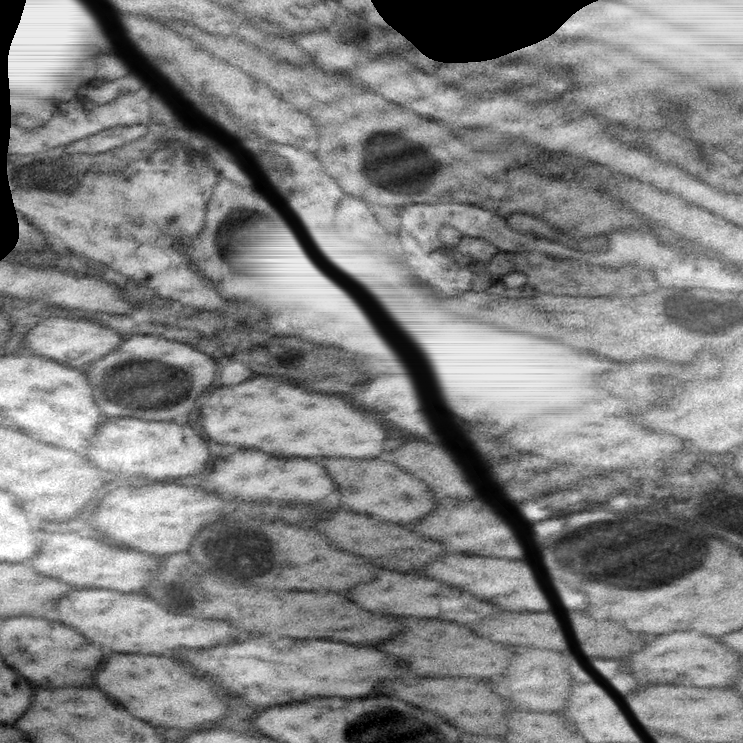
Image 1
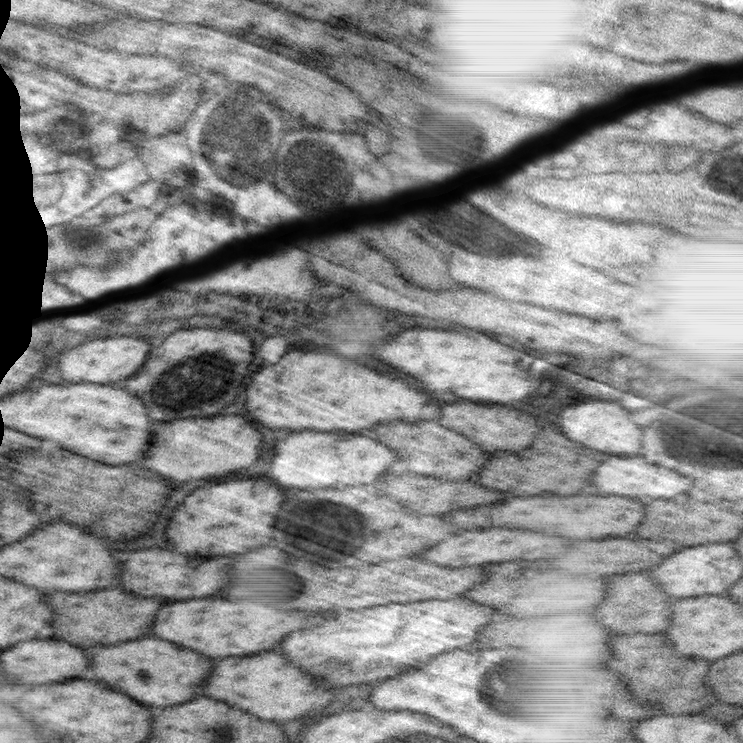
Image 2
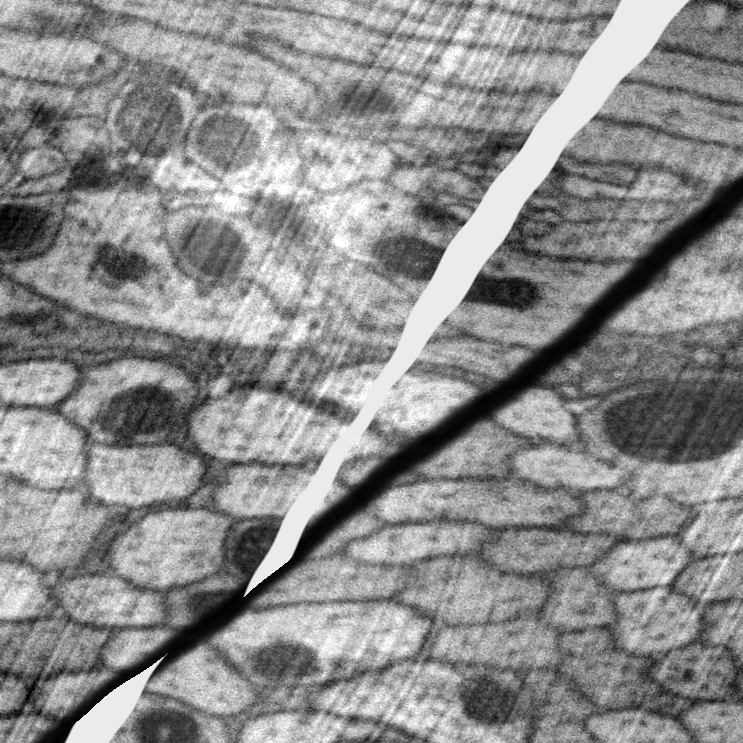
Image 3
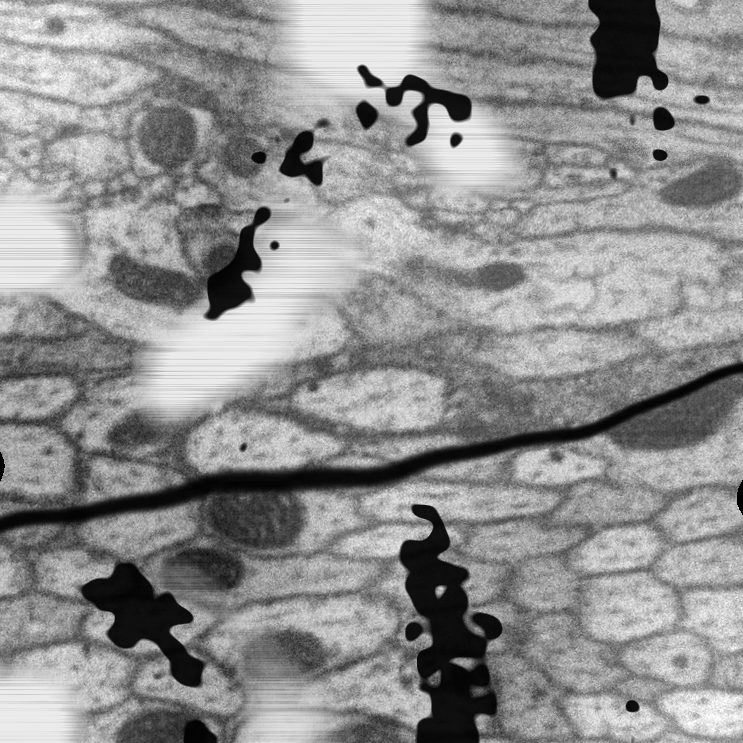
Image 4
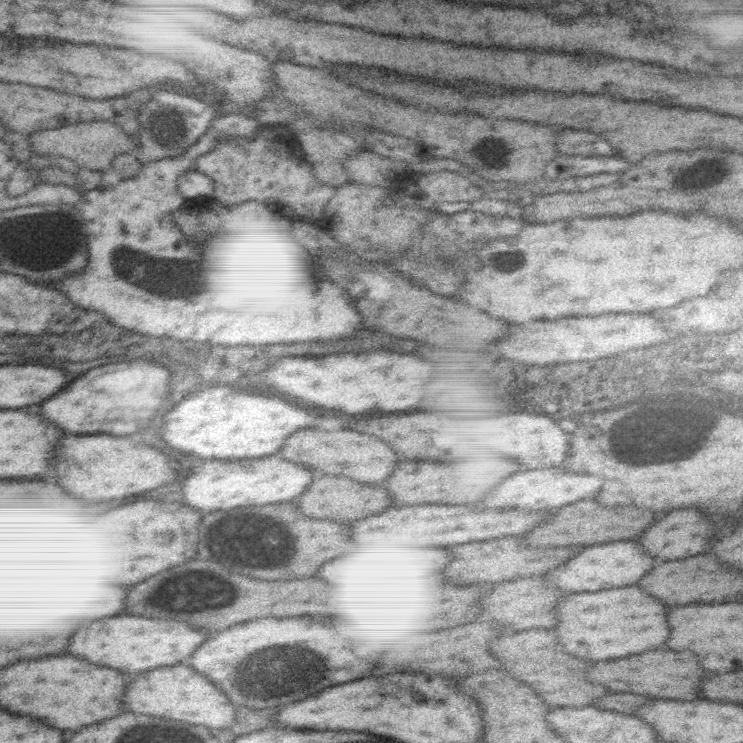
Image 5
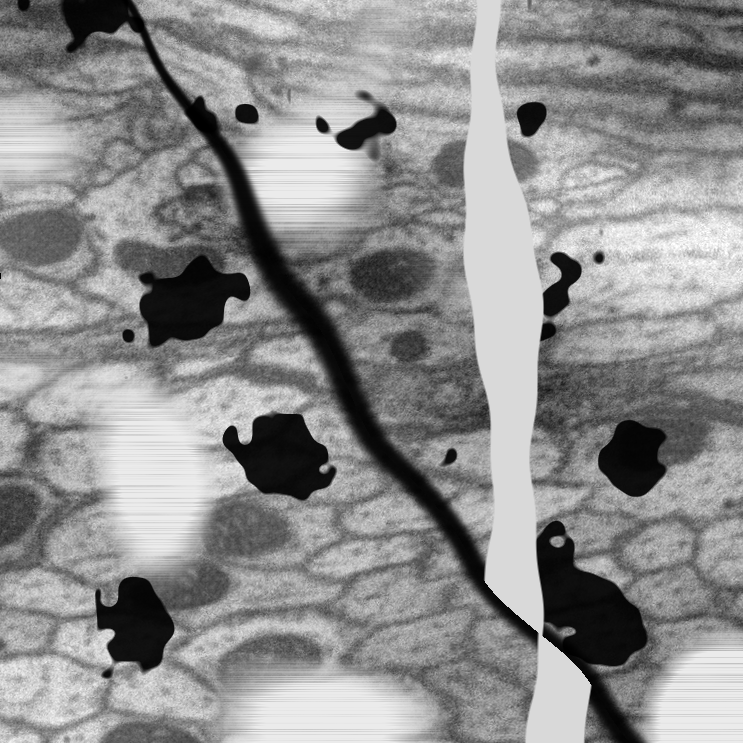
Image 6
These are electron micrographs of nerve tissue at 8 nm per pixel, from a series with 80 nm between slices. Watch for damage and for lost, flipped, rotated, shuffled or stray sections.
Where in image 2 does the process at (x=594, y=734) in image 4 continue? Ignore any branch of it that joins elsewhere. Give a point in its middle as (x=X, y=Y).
(x=692, y=739)

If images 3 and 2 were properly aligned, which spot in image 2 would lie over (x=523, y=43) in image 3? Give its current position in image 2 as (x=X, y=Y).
(x=605, y=82)

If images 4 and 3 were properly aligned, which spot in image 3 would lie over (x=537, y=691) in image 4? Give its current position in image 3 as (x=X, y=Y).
(x=553, y=711)

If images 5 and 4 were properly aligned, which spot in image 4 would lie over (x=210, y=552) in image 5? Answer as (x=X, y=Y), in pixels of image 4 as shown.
(x=204, y=528)

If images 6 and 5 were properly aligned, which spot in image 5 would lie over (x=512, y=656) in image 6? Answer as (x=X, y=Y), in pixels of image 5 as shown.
(x=518, y=672)

